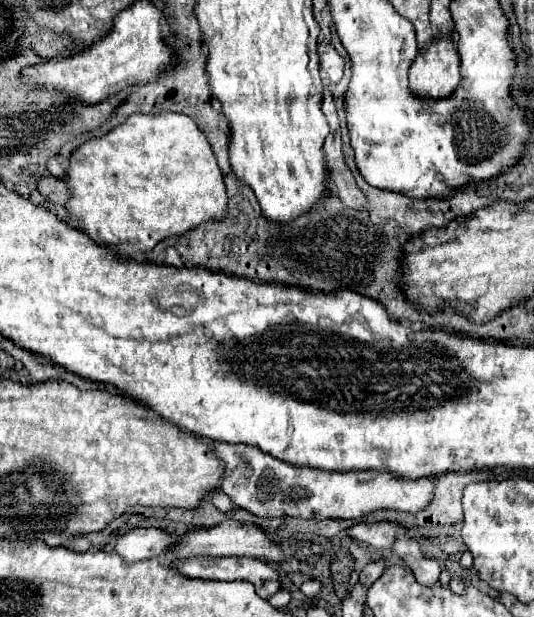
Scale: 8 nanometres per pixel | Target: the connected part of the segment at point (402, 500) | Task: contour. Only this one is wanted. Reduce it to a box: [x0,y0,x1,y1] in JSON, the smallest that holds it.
[209,442,435,518]

